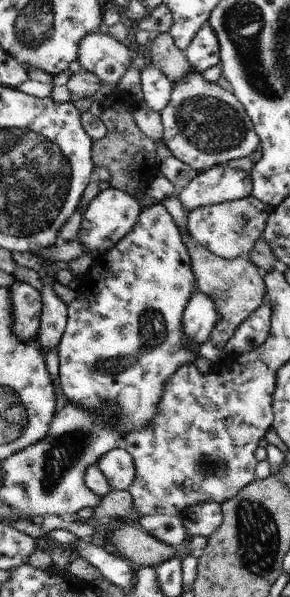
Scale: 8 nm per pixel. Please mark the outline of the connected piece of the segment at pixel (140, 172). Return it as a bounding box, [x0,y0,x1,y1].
[94,92,160,209]

